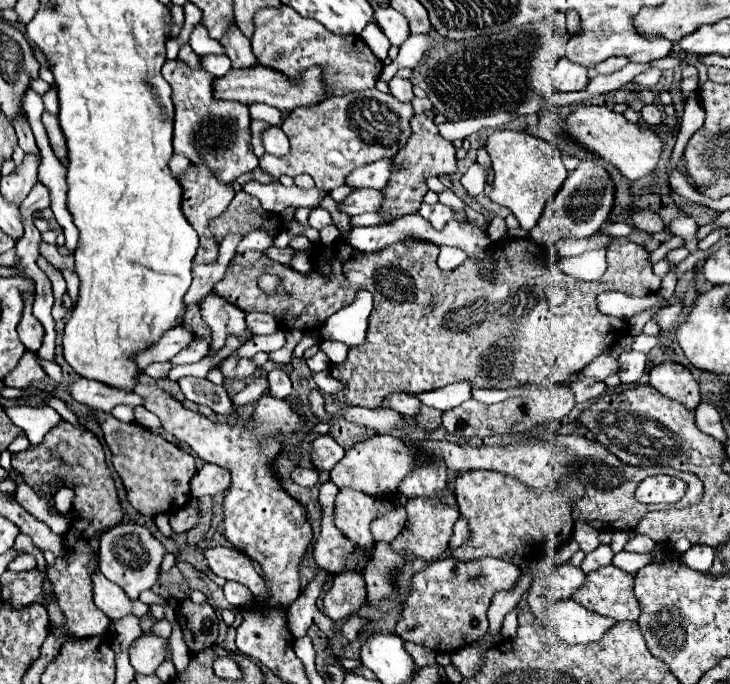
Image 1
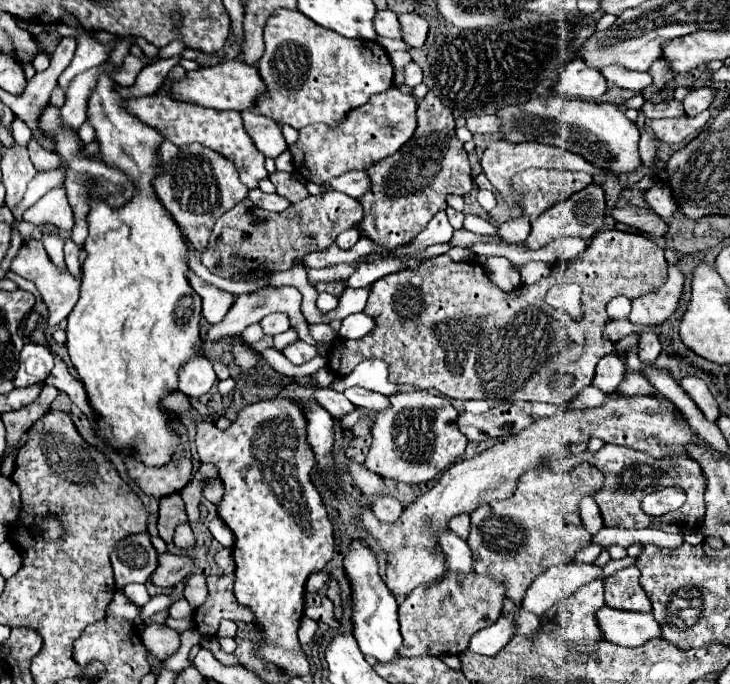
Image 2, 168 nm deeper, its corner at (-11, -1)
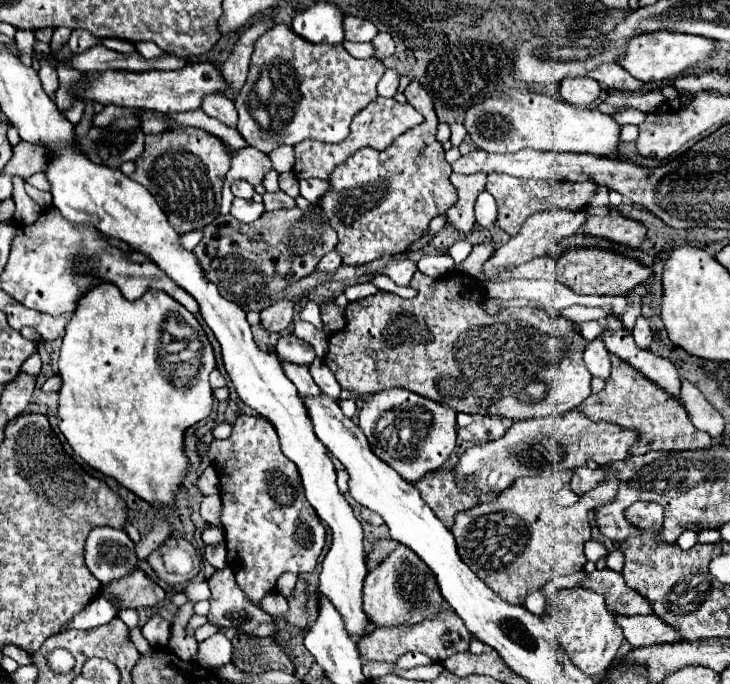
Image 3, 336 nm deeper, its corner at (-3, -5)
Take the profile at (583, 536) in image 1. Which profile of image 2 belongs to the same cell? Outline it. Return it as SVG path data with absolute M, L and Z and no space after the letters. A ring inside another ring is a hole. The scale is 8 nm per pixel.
M582 499L580 513L582 513L582 521L584 521L584 527L588 529L588 533L596 535L604 527L600 509L598 509L598 505L596 505L594 499Z

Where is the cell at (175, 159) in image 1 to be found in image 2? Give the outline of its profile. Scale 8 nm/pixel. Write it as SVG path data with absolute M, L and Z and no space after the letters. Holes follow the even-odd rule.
M166 140L159 149L160 159L163 163L169 162L175 158L179 153L179 148L176 147L173 143Z

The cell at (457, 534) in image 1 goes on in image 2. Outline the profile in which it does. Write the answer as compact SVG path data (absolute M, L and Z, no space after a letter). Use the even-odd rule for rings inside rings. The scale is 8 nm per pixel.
M466 513L454 517L454 519L450 521L450 529L452 529L458 537L464 537L464 539L466 539L468 533L470 533L470 517L468 517Z

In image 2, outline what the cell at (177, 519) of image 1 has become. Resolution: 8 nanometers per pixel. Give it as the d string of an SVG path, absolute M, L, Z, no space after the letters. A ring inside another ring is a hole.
M184 523L184 525L178 525L178 527L176 527L174 543L176 543L176 547L184 547L184 549L188 549L188 547L192 547L192 545L194 545L192 527L190 527L188 523Z

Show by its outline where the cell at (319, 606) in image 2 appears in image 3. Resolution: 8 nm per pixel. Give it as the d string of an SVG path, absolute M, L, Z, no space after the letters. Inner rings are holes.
M286 571L286 573L282 573L282 575L278 577L278 581L276 581L276 591L282 593L282 595L288 599L288 597L292 597L294 585L296 585L296 575Z

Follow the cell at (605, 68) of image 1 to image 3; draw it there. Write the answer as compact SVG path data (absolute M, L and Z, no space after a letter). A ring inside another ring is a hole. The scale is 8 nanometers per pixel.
M616 63L598 65L596 69L592 69L590 77L596 79L602 87L612 89L612 91L622 91L622 93L636 93L636 91L642 91L642 87L644 87L644 83L634 79L630 73L626 73Z

